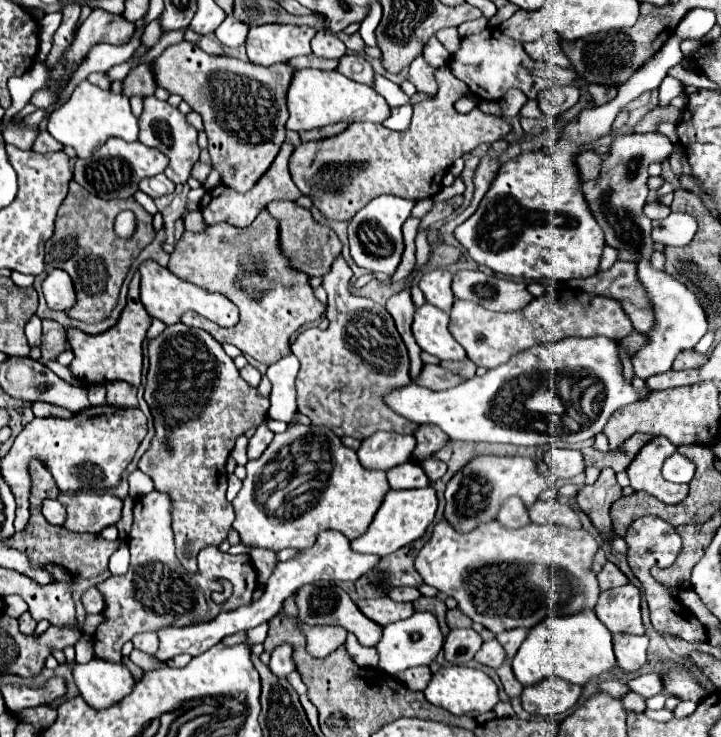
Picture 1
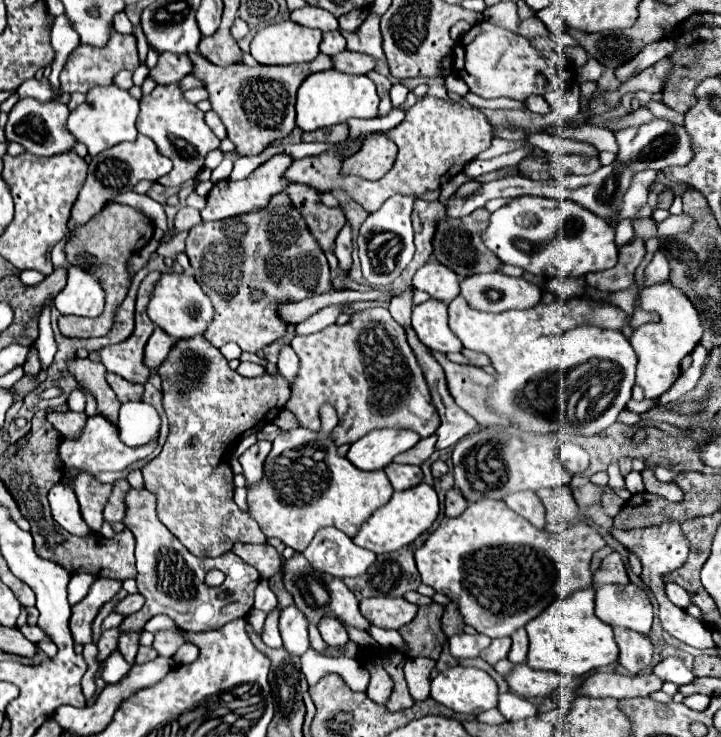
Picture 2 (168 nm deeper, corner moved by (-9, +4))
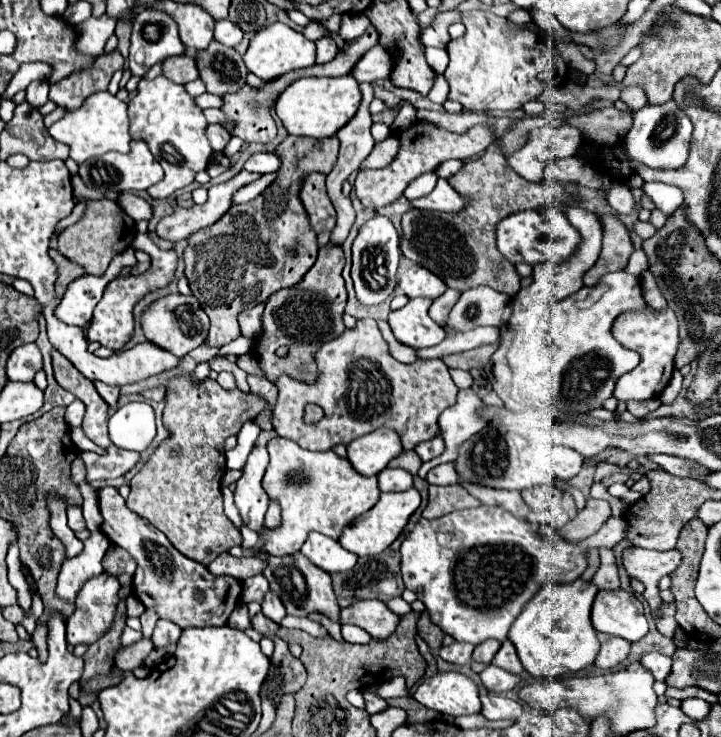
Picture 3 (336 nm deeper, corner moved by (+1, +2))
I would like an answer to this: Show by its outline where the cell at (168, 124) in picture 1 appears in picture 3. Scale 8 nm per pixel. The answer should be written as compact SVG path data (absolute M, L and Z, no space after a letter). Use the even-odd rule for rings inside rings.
M157 76L155 80L143 78L139 82L137 96L129 102L129 122L131 138L143 140L165 170L165 178L147 190L153 200L167 198L175 190L185 188L193 182L197 172L207 168L207 160L213 152L205 136L207 120L193 96L189 96L181 84L169 82L165 76Z

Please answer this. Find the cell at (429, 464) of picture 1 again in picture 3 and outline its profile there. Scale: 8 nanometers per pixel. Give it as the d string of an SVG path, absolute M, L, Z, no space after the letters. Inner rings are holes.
M439 464L439 466L435 466L435 468L429 470L427 482L429 484L437 484L437 486L457 484L457 472L455 472L453 464Z

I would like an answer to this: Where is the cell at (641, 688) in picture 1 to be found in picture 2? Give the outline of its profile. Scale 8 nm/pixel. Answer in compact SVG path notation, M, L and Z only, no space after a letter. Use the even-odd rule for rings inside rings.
M671 656L671 658L661 660L661 662L653 668L653 672L655 672L661 680L673 682L673 684L677 684L677 686L689 684L689 682L693 682L693 680L695 680L693 672L683 664L683 660L673 658L673 656Z

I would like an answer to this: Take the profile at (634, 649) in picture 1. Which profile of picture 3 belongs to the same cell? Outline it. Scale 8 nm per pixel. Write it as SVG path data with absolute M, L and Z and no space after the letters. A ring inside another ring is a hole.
M597 634L599 642L601 642L601 650L595 658L595 666L599 668L617 668L621 666L629 652L631 652L631 642L619 638L619 636L609 636L609 634Z

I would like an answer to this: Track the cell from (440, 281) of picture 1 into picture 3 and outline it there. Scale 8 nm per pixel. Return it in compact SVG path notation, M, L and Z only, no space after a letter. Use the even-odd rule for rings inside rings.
M413 264L399 276L399 290L409 298L423 296L423 298L435 300L447 290L447 286L433 272Z

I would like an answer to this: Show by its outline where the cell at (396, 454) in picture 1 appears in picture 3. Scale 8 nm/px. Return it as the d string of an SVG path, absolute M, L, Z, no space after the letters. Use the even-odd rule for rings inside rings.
M379 428L353 440L347 446L347 458L359 474L375 476L387 468L389 460L399 456L401 450L403 446L399 434L389 428Z

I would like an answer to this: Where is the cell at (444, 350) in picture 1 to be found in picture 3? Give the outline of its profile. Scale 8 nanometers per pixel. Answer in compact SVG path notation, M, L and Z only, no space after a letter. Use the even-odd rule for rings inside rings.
M413 298L407 306L389 314L389 324L395 338L413 348L437 346L447 334L429 316L429 298Z

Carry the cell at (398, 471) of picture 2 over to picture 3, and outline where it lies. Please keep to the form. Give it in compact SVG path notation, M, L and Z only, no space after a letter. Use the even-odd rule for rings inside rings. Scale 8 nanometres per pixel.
M385 468L377 478L381 492L401 492L413 486L413 476L401 468Z

